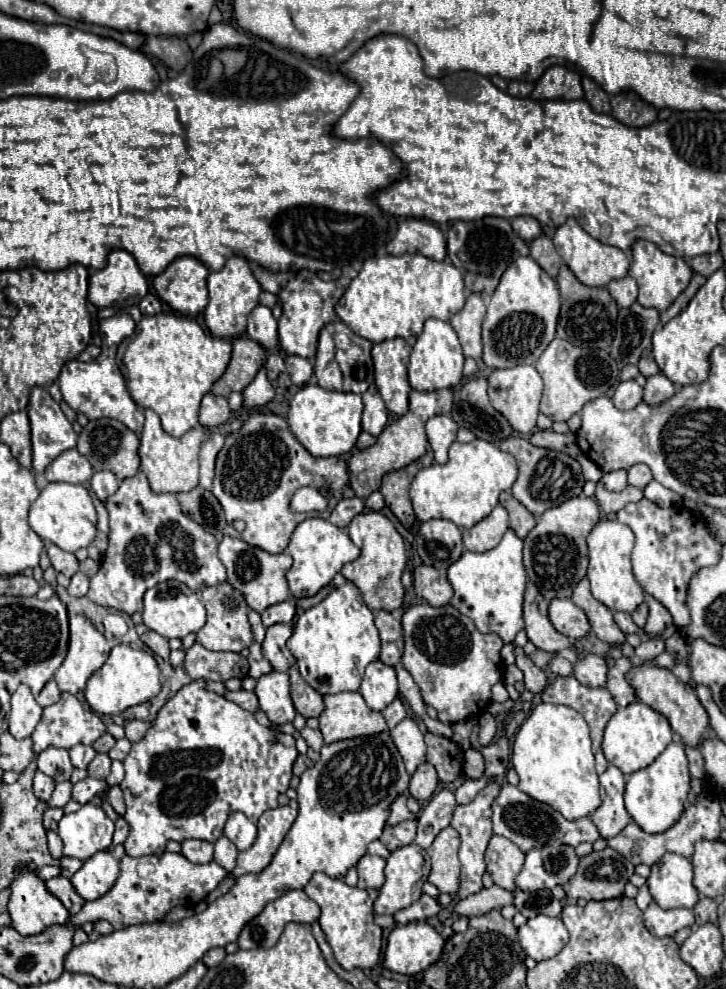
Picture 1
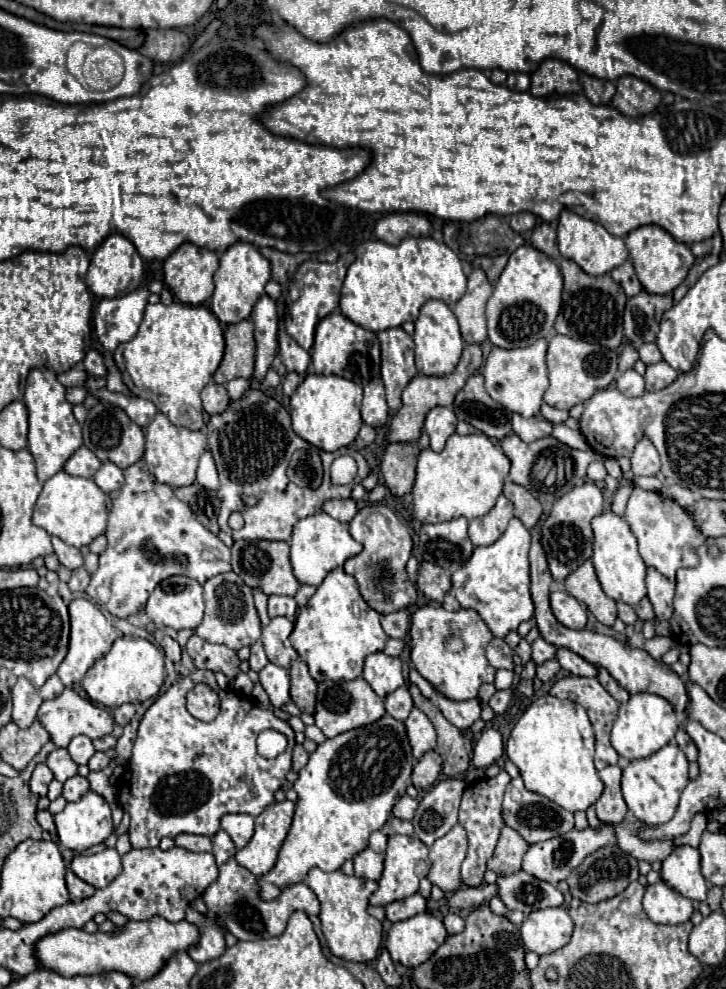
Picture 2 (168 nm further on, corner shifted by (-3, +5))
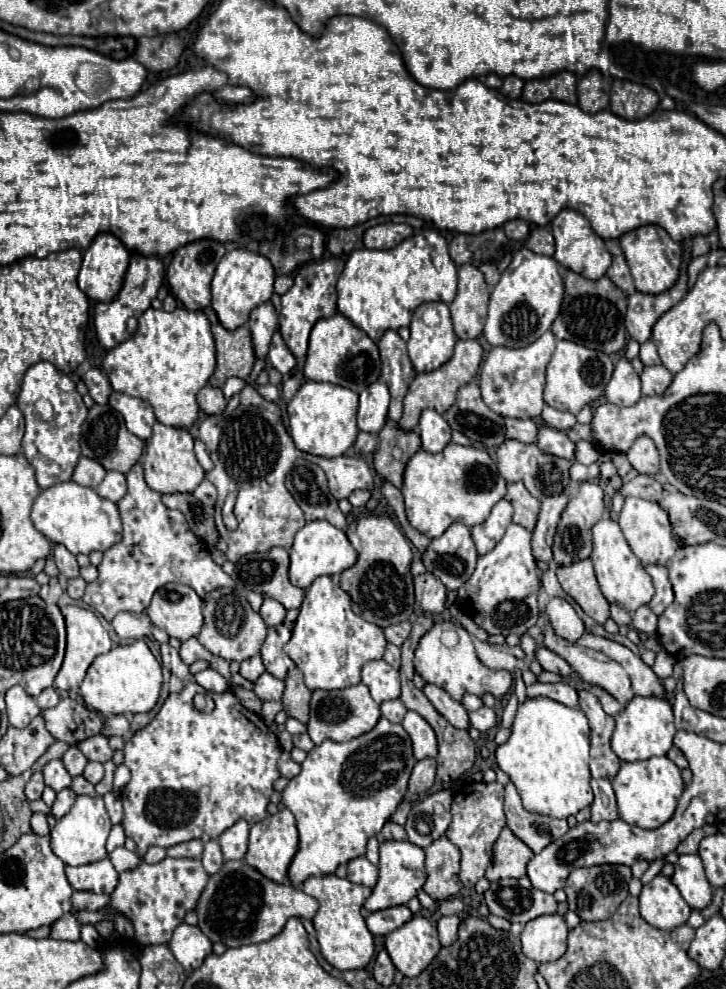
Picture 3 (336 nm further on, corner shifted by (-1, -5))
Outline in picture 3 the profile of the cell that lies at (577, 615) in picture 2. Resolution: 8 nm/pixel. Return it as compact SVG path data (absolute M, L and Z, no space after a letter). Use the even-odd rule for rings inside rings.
M553 598L553 600L547 604L547 608L545 608L545 616L547 616L549 622L553 624L555 632L557 632L561 638L569 640L569 642L579 640L579 638L583 636L583 632L585 632L585 630L583 630L583 622L581 622L581 618L577 616L575 608L573 608L567 600L563 600L563 598Z

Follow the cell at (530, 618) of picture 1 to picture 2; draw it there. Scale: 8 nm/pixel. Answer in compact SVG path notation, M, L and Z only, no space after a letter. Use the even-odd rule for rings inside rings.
M537 524L531 530L531 552L529 552L529 562L531 562L531 598L535 602L535 622L537 628L541 632L541 636L553 644L553 646L561 646L567 648L575 654L579 654L581 658L585 658L587 662L595 664L597 668L605 668L617 682L619 686L623 686L629 694L637 694L637 692L651 692L657 696L663 696L665 700L669 700L677 712L683 712L683 704L687 704L687 688L683 684L683 680L663 662L651 658L645 650L641 648L631 648L625 642L605 636L605 634L597 634L591 630L571 630L565 628L563 624L557 622L557 618L553 616L551 608L549 608L549 586L553 582L551 572L549 572L549 564L545 558L545 550L541 546L541 524Z

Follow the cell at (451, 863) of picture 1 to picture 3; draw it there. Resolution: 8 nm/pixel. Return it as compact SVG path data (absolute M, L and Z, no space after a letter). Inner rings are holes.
M441 836L435 840L431 846L425 848L425 864L427 864L427 882L423 890L437 902L453 898L459 894L461 884L459 884L459 860L461 852L449 838Z

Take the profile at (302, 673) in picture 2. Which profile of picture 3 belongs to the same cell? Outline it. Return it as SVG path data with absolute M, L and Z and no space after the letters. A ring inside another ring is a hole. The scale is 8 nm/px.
M297 668L289 670L289 674L285 678L283 710L291 718L297 718L299 722L307 724L307 720L309 720L309 700L311 700L311 692L303 684L303 674Z

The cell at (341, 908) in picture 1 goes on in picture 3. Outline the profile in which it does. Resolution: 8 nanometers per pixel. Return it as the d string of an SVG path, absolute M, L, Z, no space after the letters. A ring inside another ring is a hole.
M331 874L331 876L307 878L303 882L303 892L319 902L319 910L313 918L313 926L317 930L317 940L323 958L337 970L365 968L375 954L375 942L359 910L363 902L369 898L371 888L351 884L347 878L337 878L335 874Z

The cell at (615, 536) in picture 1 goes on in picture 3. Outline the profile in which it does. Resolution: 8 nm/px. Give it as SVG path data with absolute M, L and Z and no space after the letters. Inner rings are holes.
M603 518L593 526L593 554L591 562L595 566L595 576L599 582L599 588L609 604L617 604L625 608L627 612L635 612L639 606L649 604L653 598L653 582L641 562L631 552L619 524L611 518Z

